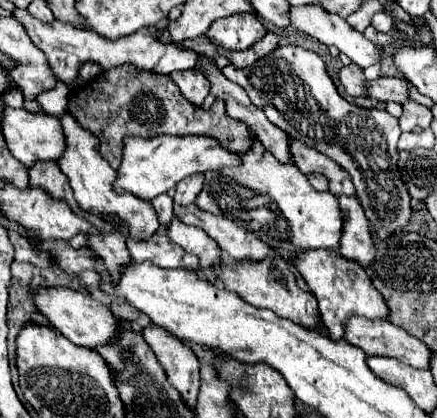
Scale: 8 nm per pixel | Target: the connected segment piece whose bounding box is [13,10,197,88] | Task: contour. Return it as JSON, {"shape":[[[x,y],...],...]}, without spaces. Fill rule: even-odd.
{"shape":[[[15,10],[13,14],[25,26],[33,44],[39,46],[47,54],[47,60],[49,60],[55,76],[61,82],[65,82],[69,88],[77,88],[79,68],[87,60],[97,62],[103,70],[123,66],[123,64],[135,64],[135,68],[143,68],[143,70],[149,70],[155,74],[171,74],[175,70],[189,70],[189,68],[195,68],[195,64],[197,64],[197,54],[193,50],[189,52],[187,48],[181,48],[181,46],[177,48],[175,44],[165,46],[159,40],[155,40],[155,36],[149,34],[147,28],[141,28],[139,32],[135,32],[131,36],[123,36],[123,40],[103,40],[103,36],[99,36],[97,32],[73,28],[71,24],[63,24],[59,20],[55,20],[53,24],[43,24],[41,20],[35,20],[25,10]]]}

